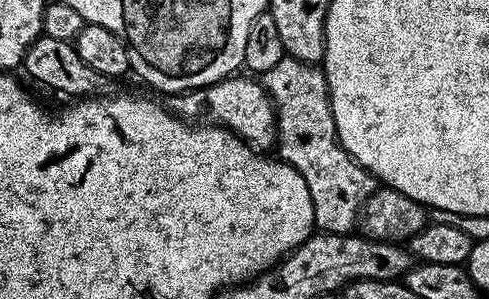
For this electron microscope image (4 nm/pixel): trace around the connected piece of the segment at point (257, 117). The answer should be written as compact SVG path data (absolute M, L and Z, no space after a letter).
M248 75L240 76L225 77L223 81L213 85L169 96L167 108L189 123L207 123L229 129L230 132L237 133L251 149L271 150L268 148L276 145L276 109L259 80Z

